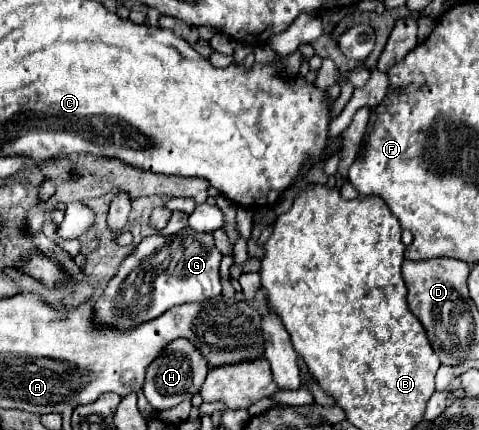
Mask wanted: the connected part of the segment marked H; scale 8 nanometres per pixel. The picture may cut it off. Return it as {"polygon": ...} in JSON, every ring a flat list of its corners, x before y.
{"polygon":[[175,340,171,342,163,352,161,356,147,368,147,376,145,376,145,386,143,386,143,392,145,392,145,398,149,400,149,404,157,410,157,412,163,412,163,410,169,410,177,404,181,404,183,400,195,396,199,392,199,388,203,386,203,380,207,378,207,362,201,358,201,354,197,352,197,348,193,348,191,342,187,340]]}

